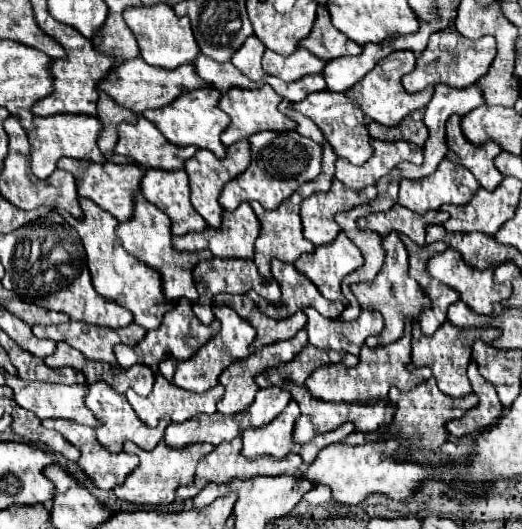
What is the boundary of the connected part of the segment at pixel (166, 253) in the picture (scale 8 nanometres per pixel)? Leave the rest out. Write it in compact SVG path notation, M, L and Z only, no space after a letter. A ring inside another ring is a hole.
M139 193L139 201L135 201L135 217L131 221L125 221L117 227L117 237L121 239L123 247L135 255L139 261L151 265L157 269L163 277L163 293L167 299L175 301L181 297L187 297L189 301L197 301L197 289L195 289L195 279L193 279L193 267L197 263L197 253L179 253L171 245L171 221L159 213L143 195ZM151 209L151 211L149 211Z

